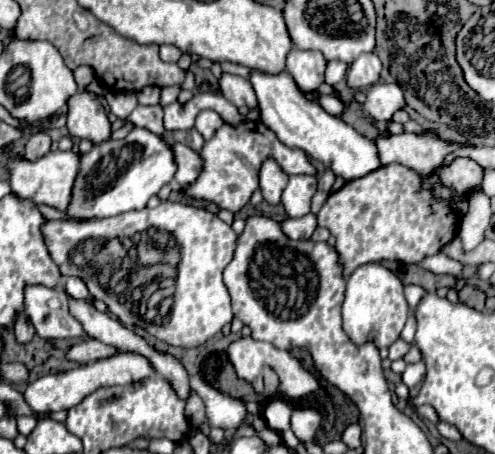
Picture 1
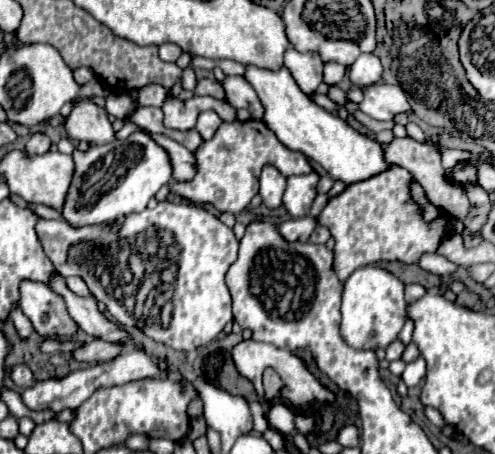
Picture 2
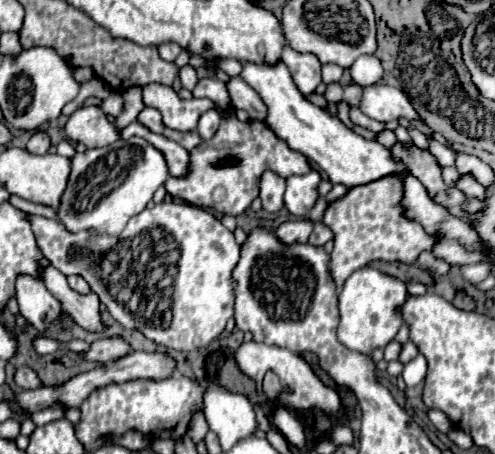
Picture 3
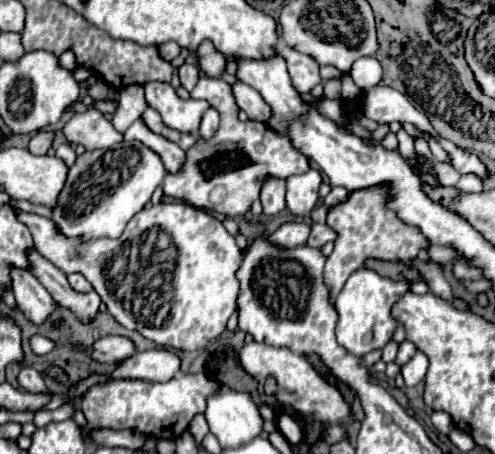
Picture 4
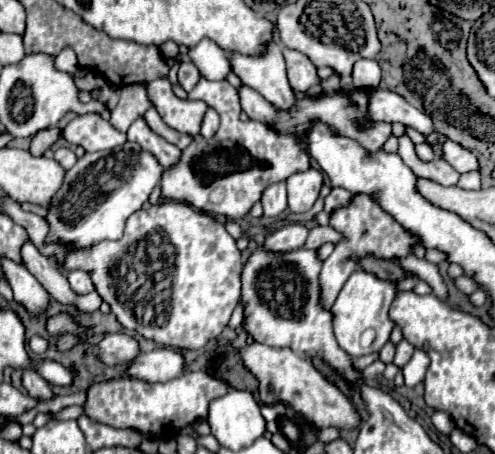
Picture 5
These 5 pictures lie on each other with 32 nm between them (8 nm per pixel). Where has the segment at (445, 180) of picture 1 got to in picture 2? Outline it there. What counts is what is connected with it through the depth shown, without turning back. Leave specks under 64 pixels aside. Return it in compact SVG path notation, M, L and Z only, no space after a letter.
M454 166L454 184L462 184L462 182L476 182L476 170L474 168L462 168L462 166Z

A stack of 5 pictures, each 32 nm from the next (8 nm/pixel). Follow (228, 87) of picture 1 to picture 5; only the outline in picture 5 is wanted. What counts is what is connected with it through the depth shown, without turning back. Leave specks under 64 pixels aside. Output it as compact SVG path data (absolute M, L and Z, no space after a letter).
M242 86L240 90L240 104L242 110L252 118L258 120L262 124L268 124L268 128L280 132L280 134L288 134L288 136L296 136L296 138L306 138L312 124L316 120L328 124L332 128L334 134L346 136L346 138L354 138L366 152L378 152L384 142L390 138L392 134L392 124L386 122L374 122L368 118L368 100L370 100L370 92L366 88L358 88L356 92L344 92L338 90L334 94L320 94L320 96L308 96L298 100L292 108L288 110L276 110L268 100L264 100L264 96L260 96L256 90Z

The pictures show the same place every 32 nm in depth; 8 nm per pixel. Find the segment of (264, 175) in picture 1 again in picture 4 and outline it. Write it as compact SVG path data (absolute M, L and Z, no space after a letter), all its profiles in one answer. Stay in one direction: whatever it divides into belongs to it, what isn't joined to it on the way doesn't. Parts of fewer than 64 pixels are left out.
M272 178L266 180L262 194L260 194L266 216L274 216L286 208L284 194L286 194L286 182L284 180L272 180Z

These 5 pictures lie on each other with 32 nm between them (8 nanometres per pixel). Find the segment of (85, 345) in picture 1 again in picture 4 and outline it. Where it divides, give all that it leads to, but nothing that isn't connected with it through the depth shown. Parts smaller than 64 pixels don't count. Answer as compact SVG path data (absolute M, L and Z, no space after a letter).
M106 336L94 342L92 358L104 364L120 364L136 354L136 346L126 336Z

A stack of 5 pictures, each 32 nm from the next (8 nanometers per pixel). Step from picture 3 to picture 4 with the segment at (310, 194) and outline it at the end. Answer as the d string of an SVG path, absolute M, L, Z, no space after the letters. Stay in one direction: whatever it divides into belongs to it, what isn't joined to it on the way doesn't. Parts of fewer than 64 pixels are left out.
M308 170L304 174L290 176L286 180L286 184L288 184L288 192L286 192L288 210L294 216L306 216L318 200L318 188L322 184L320 172L318 170Z

